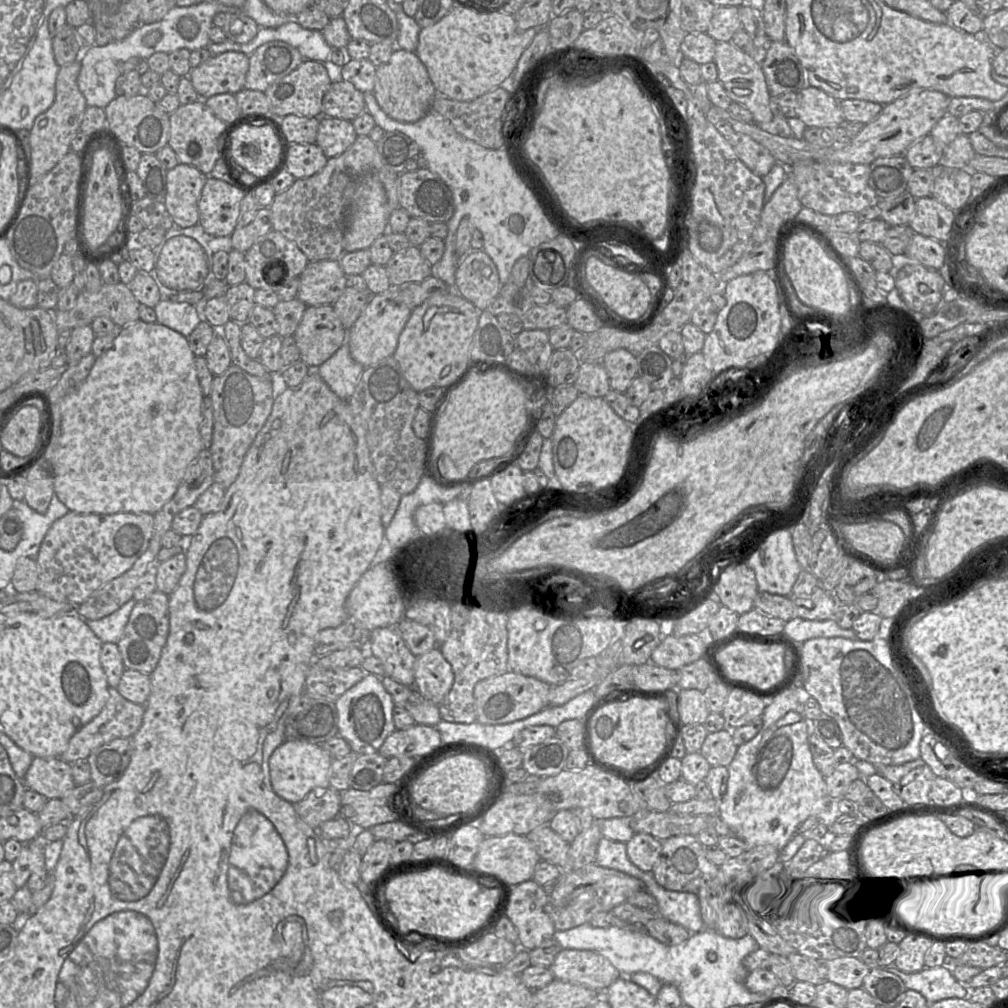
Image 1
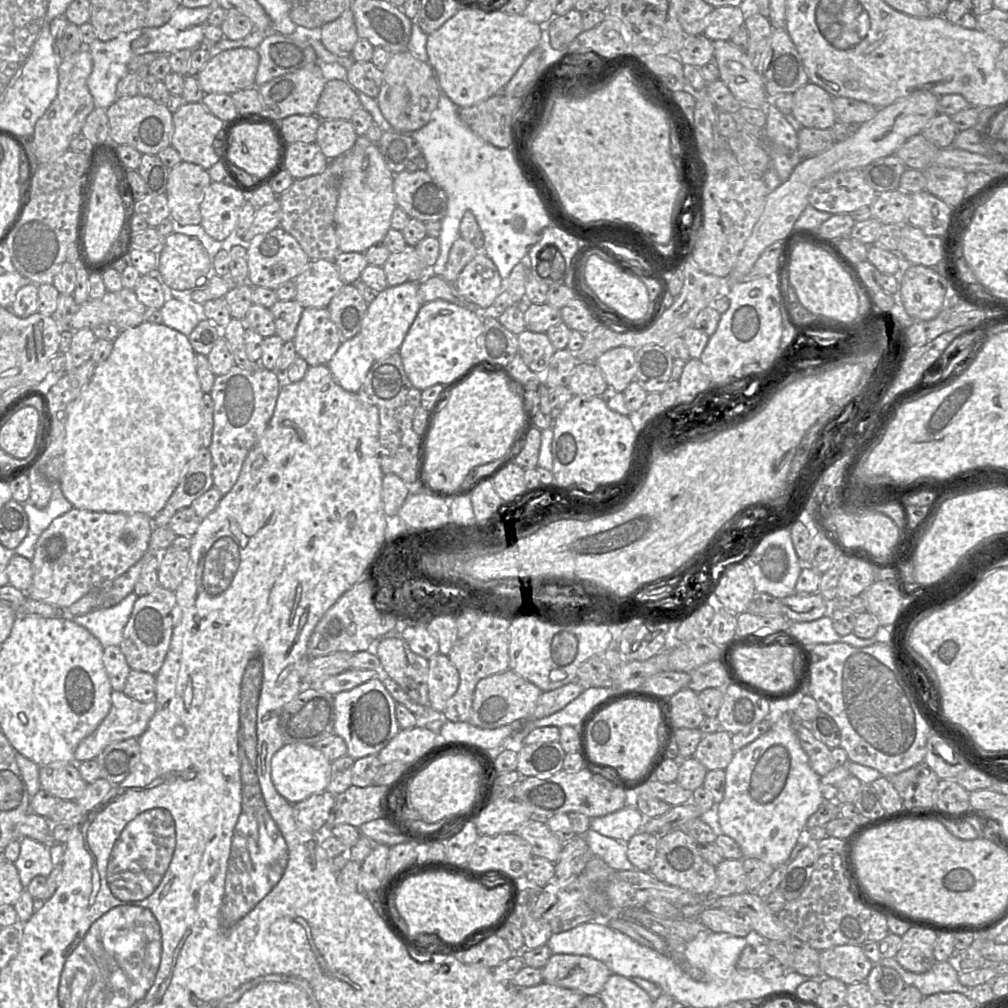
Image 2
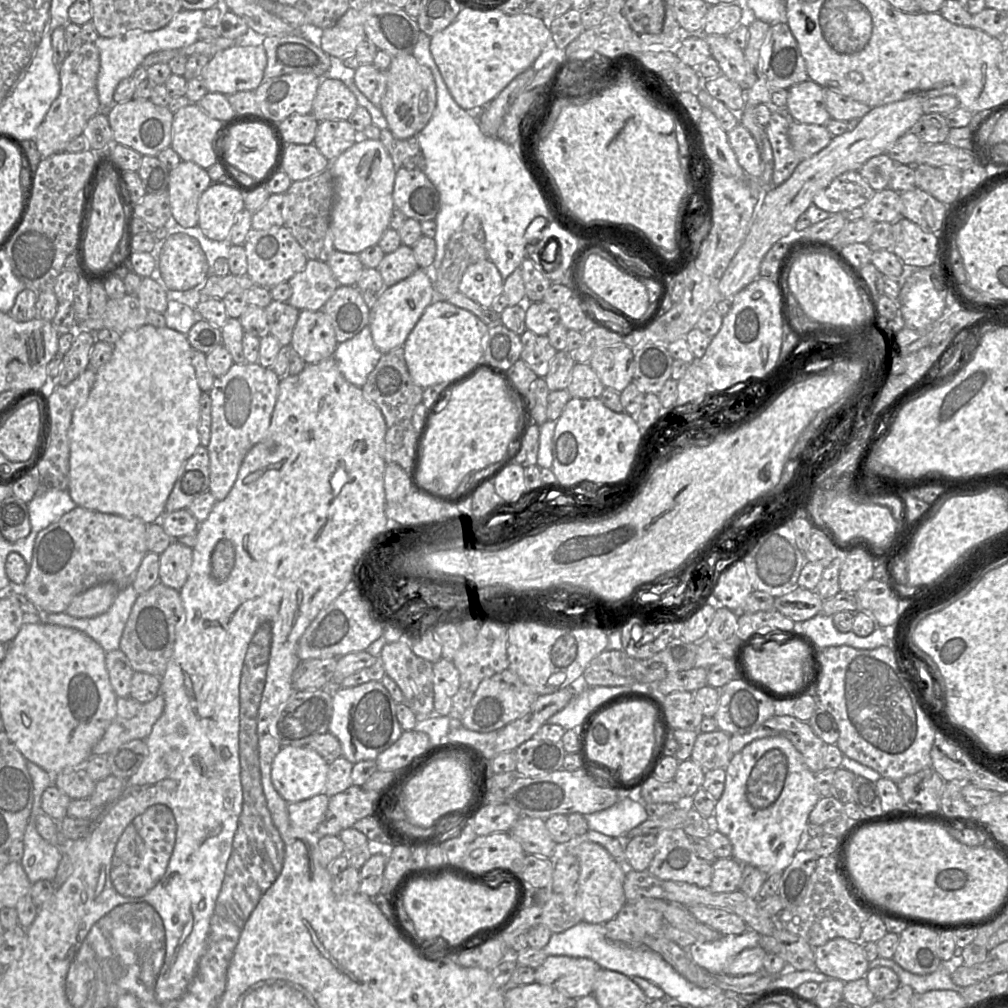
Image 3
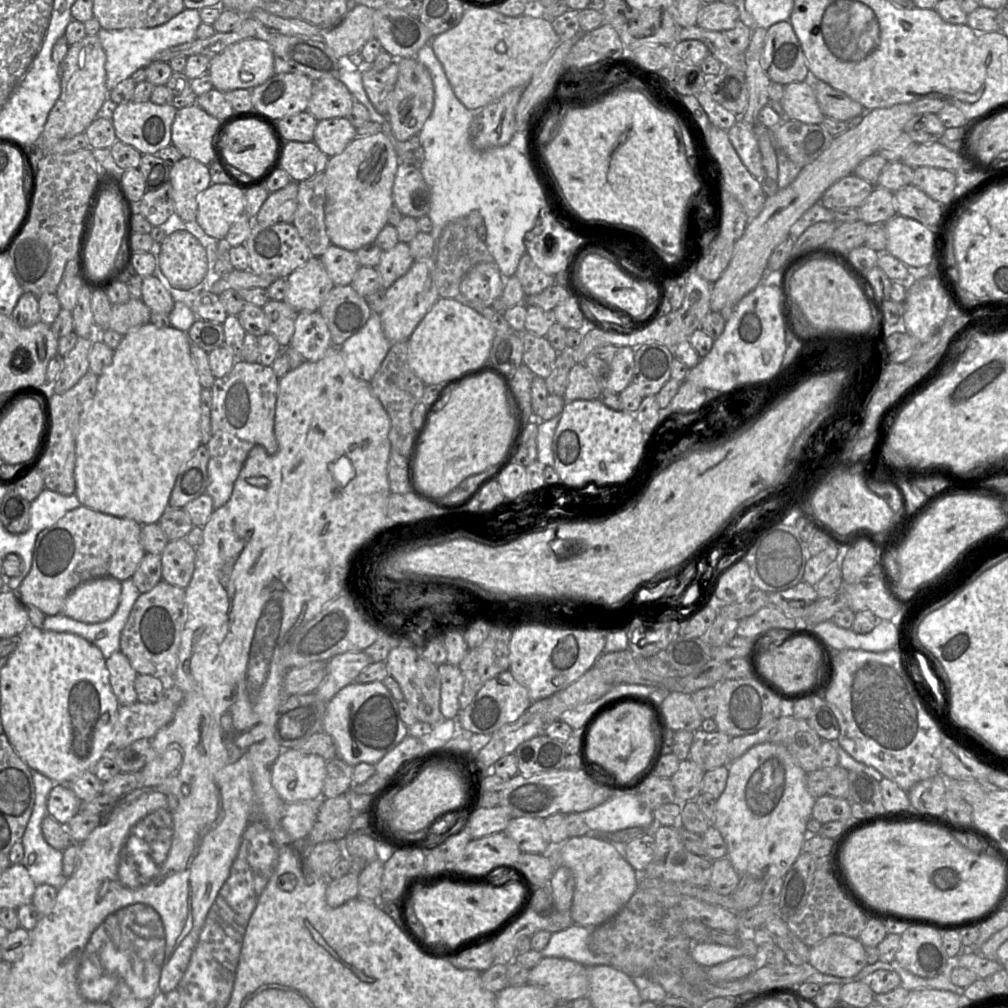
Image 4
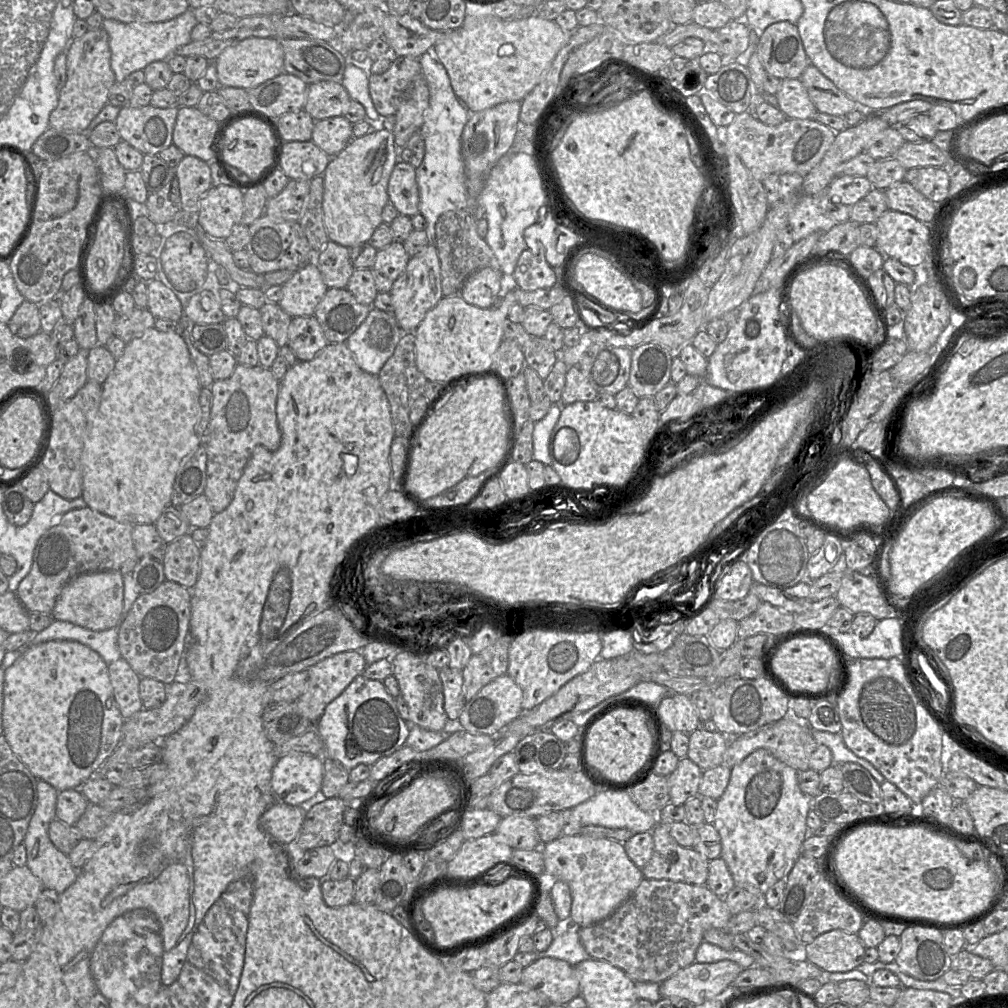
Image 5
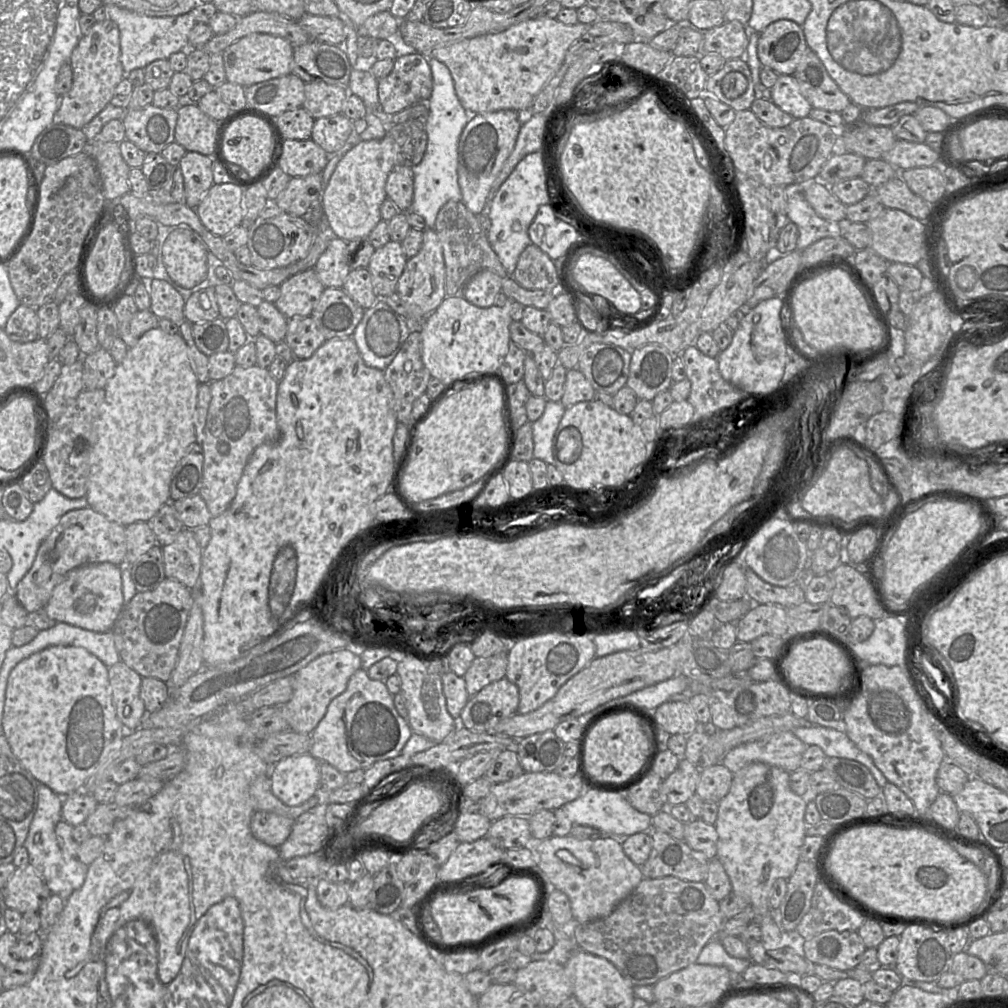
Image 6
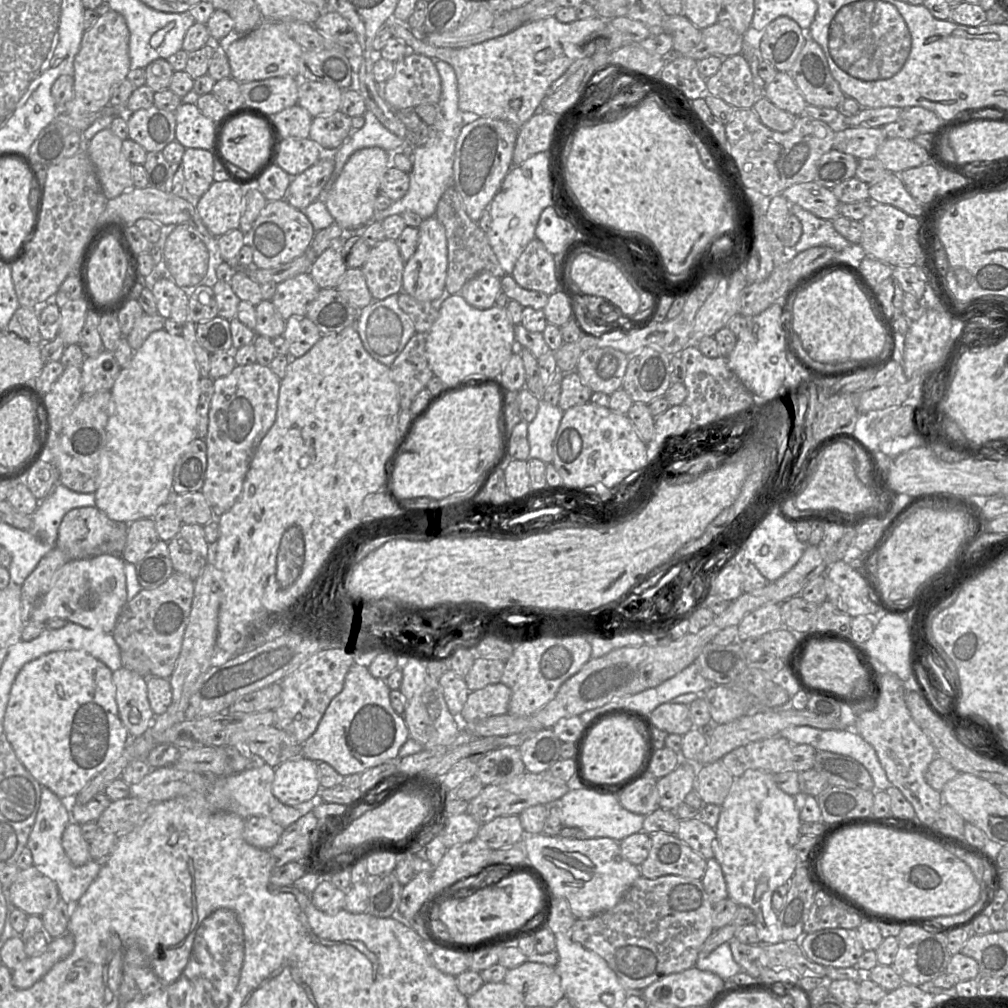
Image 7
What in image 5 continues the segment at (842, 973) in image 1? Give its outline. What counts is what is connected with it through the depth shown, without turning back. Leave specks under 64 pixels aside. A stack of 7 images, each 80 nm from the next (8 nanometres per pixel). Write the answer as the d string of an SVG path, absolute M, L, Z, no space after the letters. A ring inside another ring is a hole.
M832 930L806 945L806 959L826 972L849 972L864 963L865 951L857 934Z

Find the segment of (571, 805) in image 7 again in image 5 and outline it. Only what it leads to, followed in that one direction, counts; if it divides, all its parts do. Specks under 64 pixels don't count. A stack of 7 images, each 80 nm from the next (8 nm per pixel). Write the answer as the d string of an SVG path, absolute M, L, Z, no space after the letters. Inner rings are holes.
M599 790L597 793L572 808L572 813L582 825L599 825L608 828L628 829L632 833L651 832L659 823L655 814L642 810L632 799L630 793Z

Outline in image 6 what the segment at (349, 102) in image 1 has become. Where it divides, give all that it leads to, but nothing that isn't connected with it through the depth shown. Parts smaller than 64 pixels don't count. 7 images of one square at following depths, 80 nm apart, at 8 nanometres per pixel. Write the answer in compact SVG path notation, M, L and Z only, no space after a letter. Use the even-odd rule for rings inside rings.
M323 81L307 82L304 85L302 107L314 119L342 114L348 94L346 87L331 85Z

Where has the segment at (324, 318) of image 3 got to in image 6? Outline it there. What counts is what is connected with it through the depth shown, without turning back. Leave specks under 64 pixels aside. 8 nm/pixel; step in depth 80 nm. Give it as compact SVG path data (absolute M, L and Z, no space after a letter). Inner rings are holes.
M311 315L294 316L288 319L285 341L295 358L307 359L325 342L325 337Z

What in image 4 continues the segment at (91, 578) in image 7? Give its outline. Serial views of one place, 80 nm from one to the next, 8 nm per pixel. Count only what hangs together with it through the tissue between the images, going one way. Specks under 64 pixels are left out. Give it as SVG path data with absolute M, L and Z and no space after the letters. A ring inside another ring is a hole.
M113 577L82 582L68 595L61 613L83 623L104 622L118 608L121 587L121 581Z

